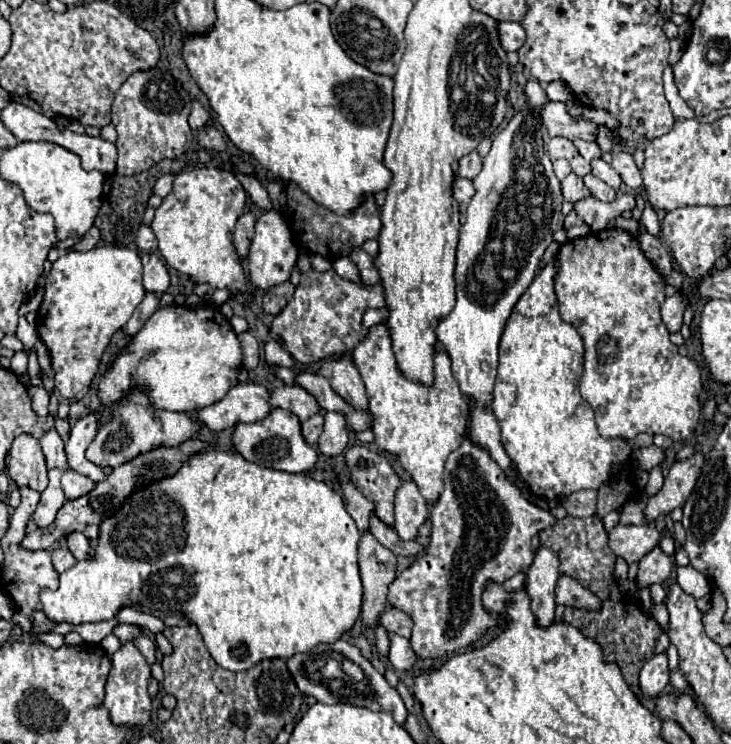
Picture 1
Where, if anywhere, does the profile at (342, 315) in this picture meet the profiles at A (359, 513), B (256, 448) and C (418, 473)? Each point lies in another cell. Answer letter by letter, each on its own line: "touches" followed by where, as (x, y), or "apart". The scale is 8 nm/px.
A: apart
B: apart
C: touches (359, 342)

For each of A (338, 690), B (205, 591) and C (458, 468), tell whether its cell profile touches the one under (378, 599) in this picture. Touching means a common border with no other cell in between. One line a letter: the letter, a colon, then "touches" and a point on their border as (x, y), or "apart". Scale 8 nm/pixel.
A: apart
B: touches (360, 575)
C: touches (388, 589)

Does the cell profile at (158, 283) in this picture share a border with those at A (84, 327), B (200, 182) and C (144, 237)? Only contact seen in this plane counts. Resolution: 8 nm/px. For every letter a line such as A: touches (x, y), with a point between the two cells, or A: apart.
A: touches (142, 271)
B: touches (163, 259)
C: touches (148, 251)

